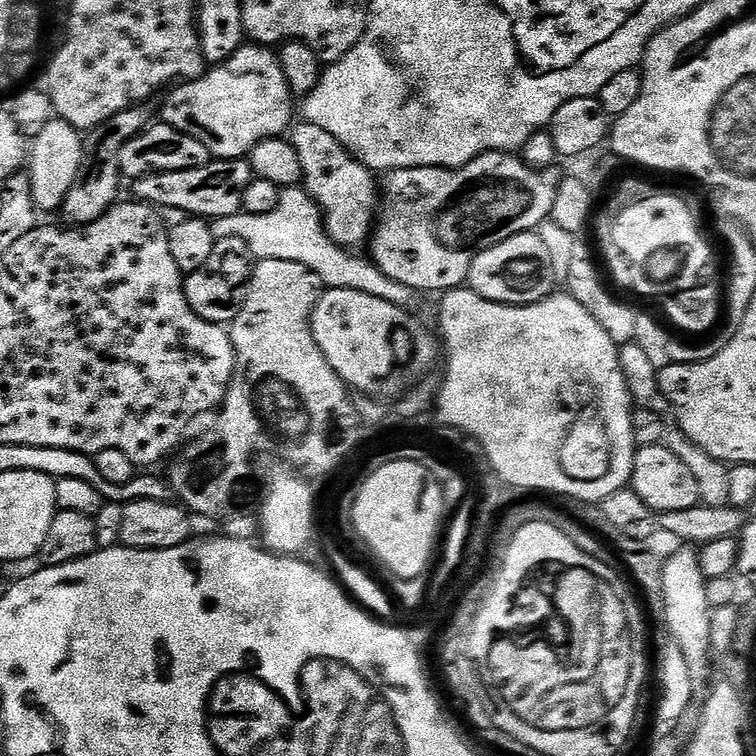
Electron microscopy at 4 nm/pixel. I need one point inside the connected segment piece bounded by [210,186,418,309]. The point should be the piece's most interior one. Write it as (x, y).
(293, 232)

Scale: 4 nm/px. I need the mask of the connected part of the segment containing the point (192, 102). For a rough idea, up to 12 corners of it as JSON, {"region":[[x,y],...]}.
{"region":[[245,43],[167,93],[163,123],[243,160],[283,137],[279,55]]}

